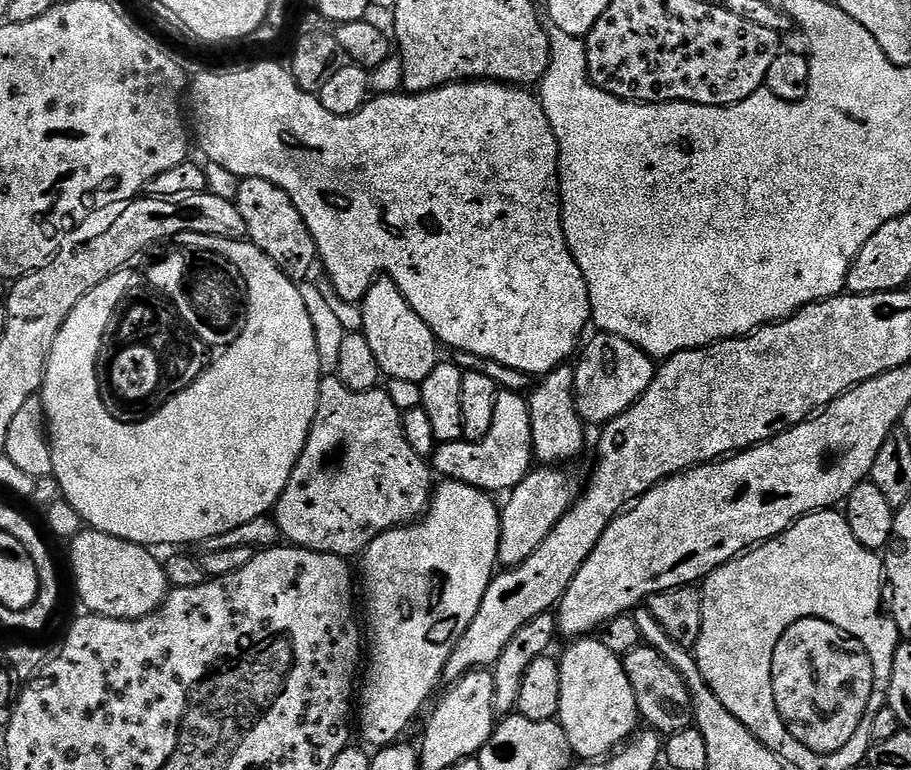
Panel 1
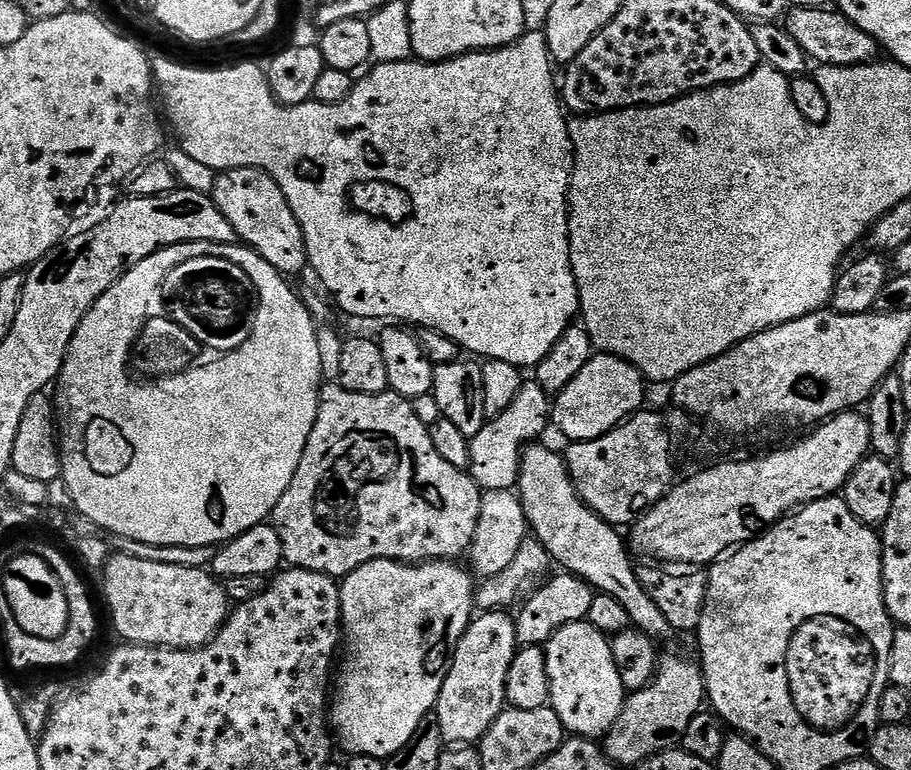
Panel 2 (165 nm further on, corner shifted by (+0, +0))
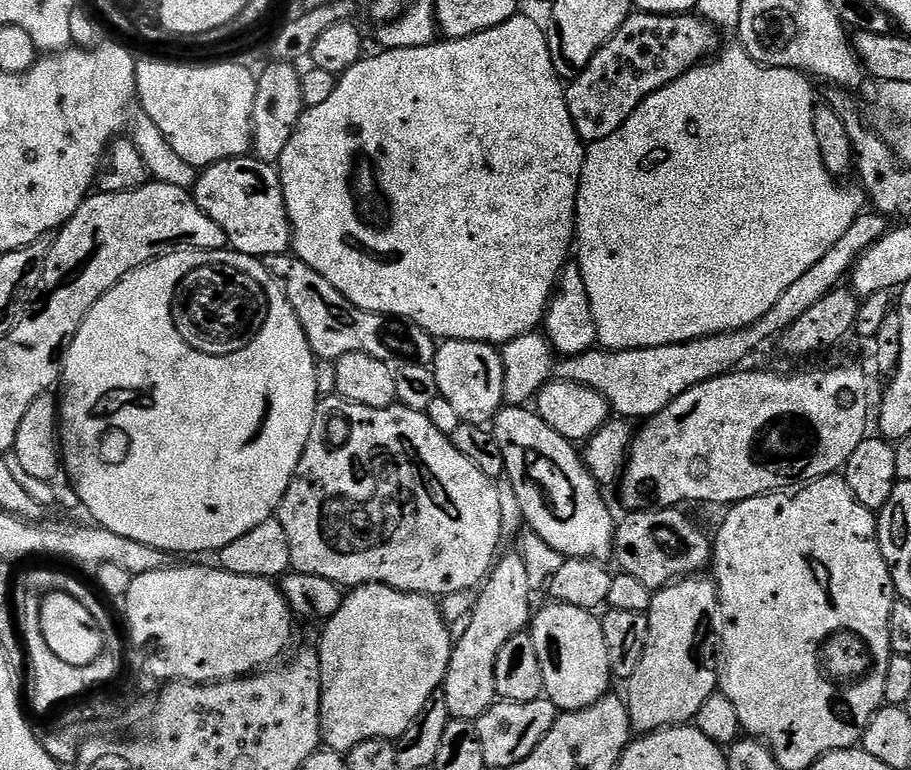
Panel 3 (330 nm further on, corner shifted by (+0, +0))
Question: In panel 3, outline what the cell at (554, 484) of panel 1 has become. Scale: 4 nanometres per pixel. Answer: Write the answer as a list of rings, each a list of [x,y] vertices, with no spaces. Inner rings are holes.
[[[840,364],[837,368],[820,368],[817,372],[792,372],[789,376],[779,376],[776,372],[744,372],[733,370],[724,376],[702,382],[683,392],[666,406],[657,416],[645,419],[632,437],[628,458],[624,461],[624,471],[618,481],[620,496],[624,499],[625,509],[643,510],[649,507],[648,500],[653,496],[655,503],[662,508],[683,505],[683,500],[697,500],[700,504],[724,504],[731,506],[755,496],[766,496],[769,492],[795,490],[823,476],[831,476],[843,469],[845,462],[858,450],[858,446],[869,435],[868,432],[868,384],[864,372],[856,364]]]

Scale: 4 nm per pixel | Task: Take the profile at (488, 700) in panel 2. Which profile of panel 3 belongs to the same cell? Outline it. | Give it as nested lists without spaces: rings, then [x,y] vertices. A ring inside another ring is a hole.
[[[505,551],[492,566],[488,579],[480,585],[476,605],[471,613],[471,625],[463,637],[453,643],[450,666],[442,685],[442,694],[453,720],[477,721],[486,710],[497,703],[494,686],[494,662],[498,662],[498,650],[506,646],[510,638],[529,627],[534,615],[529,575],[521,553]]]

